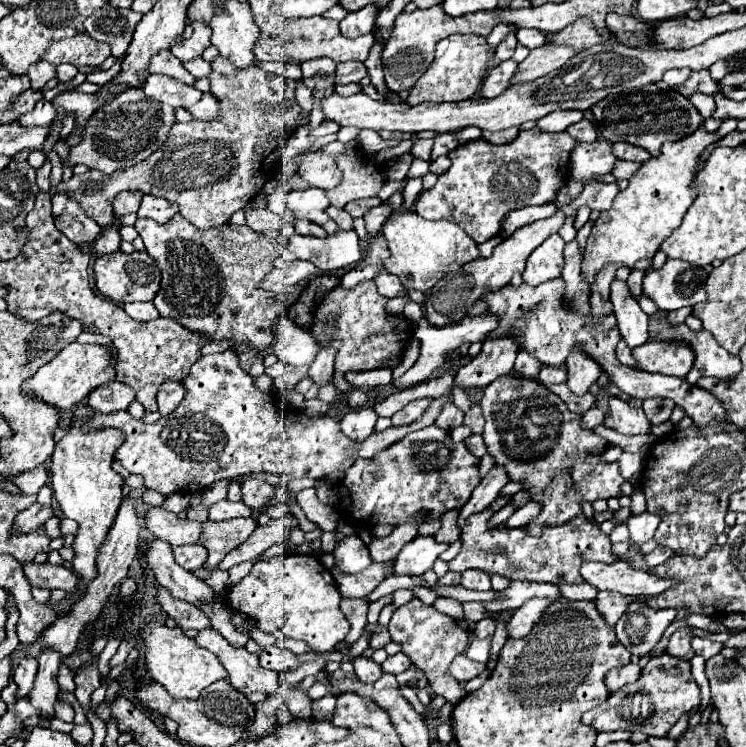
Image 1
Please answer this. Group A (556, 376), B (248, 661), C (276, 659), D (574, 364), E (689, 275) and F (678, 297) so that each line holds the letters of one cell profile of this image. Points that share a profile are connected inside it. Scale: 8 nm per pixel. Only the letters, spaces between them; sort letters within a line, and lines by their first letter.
A
B
C
D
E F

